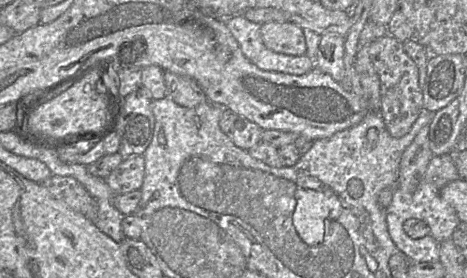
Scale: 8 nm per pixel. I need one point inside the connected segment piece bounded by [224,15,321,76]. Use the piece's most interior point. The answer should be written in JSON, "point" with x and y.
{"point":[247,33]}

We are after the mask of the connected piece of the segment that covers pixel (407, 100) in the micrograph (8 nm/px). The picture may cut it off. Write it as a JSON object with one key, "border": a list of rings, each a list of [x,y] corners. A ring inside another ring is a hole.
{"border":[[[386,34],[357,51],[354,69],[359,74],[376,73],[380,82],[380,113],[386,129],[394,138],[408,133],[423,109],[423,93],[419,85],[418,69],[407,55],[403,43]]]}

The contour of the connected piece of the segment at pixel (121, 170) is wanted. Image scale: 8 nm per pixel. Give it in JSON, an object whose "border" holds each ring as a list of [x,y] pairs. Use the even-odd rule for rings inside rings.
{"border":[[[137,155],[125,158],[105,181],[115,194],[128,193],[140,190],[144,176],[145,160]]]}

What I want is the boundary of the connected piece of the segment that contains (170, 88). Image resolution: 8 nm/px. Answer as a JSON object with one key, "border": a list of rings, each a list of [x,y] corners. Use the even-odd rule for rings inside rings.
{"border":[[[165,71],[164,79],[167,97],[178,105],[192,108],[209,101],[197,82],[189,77]]]}

